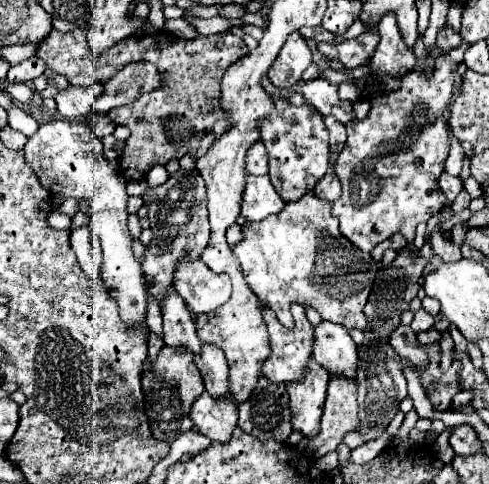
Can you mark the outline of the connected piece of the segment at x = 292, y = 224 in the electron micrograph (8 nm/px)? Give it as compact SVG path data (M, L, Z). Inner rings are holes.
M305 193L299 201L285 203L277 215L263 221L247 221L243 225L243 239L233 245L233 253L253 293L275 311L285 327L293 325L289 305L295 301L315 307L331 323L341 323L347 329L367 329L363 307L377 275L375 259L355 249L339 233L329 201Z

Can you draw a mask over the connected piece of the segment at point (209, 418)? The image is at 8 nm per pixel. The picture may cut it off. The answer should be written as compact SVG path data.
M201 393L191 409L191 419L199 433L211 441L229 441L237 425L237 403L231 393L223 397L211 397Z

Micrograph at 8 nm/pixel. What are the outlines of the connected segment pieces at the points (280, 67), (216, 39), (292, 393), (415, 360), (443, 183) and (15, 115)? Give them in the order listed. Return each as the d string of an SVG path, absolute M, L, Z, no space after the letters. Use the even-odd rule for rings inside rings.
M291 33L269 69L269 79L273 81L273 85L289 89L301 79L301 73L307 69L309 63L311 49L307 41L299 33Z
M85 25L85 27L77 27L73 31L67 31L67 33L59 33L57 29L53 29L49 33L49 37L45 37L45 41L41 41L37 55L47 63L49 69L67 77L67 81L75 87L89 87L93 81L103 83L109 79L109 75L115 75L119 69L123 69L127 63L133 63L133 61L147 61L157 67L157 71L161 75L161 85L157 89L135 99L129 105L115 107L109 113L109 117L115 121L115 125L123 125L131 131L129 139L125 141L119 171L127 181L139 181L139 179L147 177L147 171L153 165L165 165L169 159L181 159L187 153L195 159L199 159L203 153L207 153L207 149L215 141L213 123L223 117L223 113L219 109L219 81L221 81L223 73L227 71L227 67L233 65L235 61L239 61L239 57L247 55L247 51L249 49L243 43L243 39L229 31L209 35L209 37L199 35L195 39L177 39L167 29L161 29L155 35L139 35L139 37L123 39L123 43L113 45L107 51L103 51L101 57L93 57L91 47L87 45L87 25Z
M309 359L303 381L287 383L287 393L291 397L291 423L305 437L313 437L319 431L319 417L323 413L325 389L329 381L329 371L315 359Z
M397 325L397 329L393 329L389 337L389 343L395 349L395 353L403 353L403 357L407 357L421 372L424 371L427 362L427 351L425 351L427 345L417 341L417 335L411 331L411 327Z
M443 171L443 173L441 173L441 177L439 177L439 187L441 187L441 191L445 193L447 201L451 203L451 201L457 197L457 193L463 189L463 183L461 183L461 179L459 179L459 177L449 175L447 171Z
M11 107L7 113L9 113L9 125L11 125L13 129L21 131L23 135L31 137L31 135L33 135L33 133L39 129L37 119L35 119L33 115L25 113L23 109L19 109L19 107Z

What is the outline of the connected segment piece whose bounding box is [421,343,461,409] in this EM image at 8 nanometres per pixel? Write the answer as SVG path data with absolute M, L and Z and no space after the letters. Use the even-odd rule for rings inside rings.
M429 345L429 365L421 375L421 385L427 391L435 409L449 409L451 397L459 391L459 363L453 355L453 365L447 373L439 371L439 345Z

